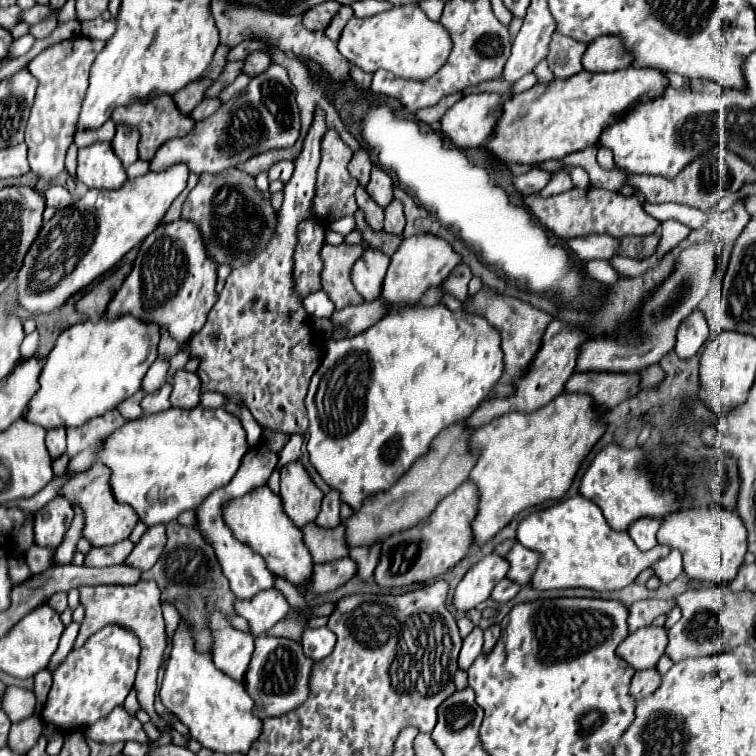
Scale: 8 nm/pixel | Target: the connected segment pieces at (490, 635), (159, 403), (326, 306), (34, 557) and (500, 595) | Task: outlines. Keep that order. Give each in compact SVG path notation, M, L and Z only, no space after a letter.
M498 625L488 627L488 629L484 631L484 647L482 647L482 653L490 653L490 651L494 649L494 645L496 645L496 641L498 641L500 635L502 635L502 633L500 633L500 627L498 627Z
M164 385L162 389L158 389L156 393L150 393L144 397L142 401L142 409L144 409L144 415L152 415L152 413L160 413L160 411L168 411L170 409L170 391L172 387L170 385Z
M318 291L318 293L312 293L312 295L304 297L304 307L306 307L310 317L330 319L332 313L334 313L334 303L330 301L330 297L324 291Z
M34 545L34 547L28 549L24 559L26 559L30 571L34 575L40 575L40 573L44 573L46 569L50 569L54 565L54 549L46 549L46 547Z
M502 579L502 581L494 587L494 591L492 591L490 597L492 597L494 601L498 601L498 603L506 603L506 601L514 599L518 591L520 591L520 585L514 585L514 581L510 581L510 579Z

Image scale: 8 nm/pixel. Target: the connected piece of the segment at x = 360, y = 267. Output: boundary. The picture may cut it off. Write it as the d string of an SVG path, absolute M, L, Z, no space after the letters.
M366 249L360 261L356 261L352 269L352 283L364 301L374 301L380 297L388 265L390 257L384 257L384 253L376 249Z

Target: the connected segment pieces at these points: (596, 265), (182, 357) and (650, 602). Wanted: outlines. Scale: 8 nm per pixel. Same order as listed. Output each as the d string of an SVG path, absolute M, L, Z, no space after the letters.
M586 261L582 265L582 271L586 277L600 281L600 283L610 283L610 281L618 279L618 273L610 267L608 261Z
M180 351L178 355L174 355L174 357L170 358L169 361L170 366L167 372L167 383L172 385L174 373L176 373L180 367L184 367L186 361L188 361L188 351Z
M644 599L636 601L628 607L628 633L634 633L640 627L650 625L658 615L664 615L666 609L674 607L674 601L662 601L662 599Z

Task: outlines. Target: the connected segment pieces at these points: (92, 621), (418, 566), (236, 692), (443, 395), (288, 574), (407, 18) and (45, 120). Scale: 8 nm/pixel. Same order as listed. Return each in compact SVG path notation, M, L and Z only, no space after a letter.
M138 581L136 585L94 585L94 587L78 587L80 603L86 609L84 623L80 625L80 633L76 637L74 649L80 649L90 635L100 631L110 623L120 623L126 629L132 629L140 639L142 655L140 655L140 669L136 675L134 689L138 693L138 701L144 711L154 715L154 693L156 693L156 673L162 663L162 653L166 649L166 633L164 633L164 619L160 609L160 593L154 581Z
M464 481L454 493L438 503L428 519L420 521L412 529L390 535L382 545L382 557L374 573L376 583L386 589L404 587L434 581L454 569L474 545L472 521L478 513L478 499L478 487L472 481Z
M182 623L174 635L160 699L164 707L188 727L190 737L214 753L248 755L262 733L262 721L254 717L254 701L246 693L244 685L216 669L210 653L196 653L190 631Z
M438 303L434 307L414 305L414 307L398 309L396 313L394 311L388 313L376 325L372 325L370 329L366 329L366 331L354 335L354 337L348 337L348 339L342 339L342 341L328 341L326 343L326 355L324 355L318 371L312 377L308 393L306 393L306 399L304 399L304 405L306 405L306 411L308 411L308 419L310 419L310 427L308 427L310 437L308 437L308 445L306 447L308 447L308 453L310 453L312 467L318 471L318 475L324 479L324 483L330 489L336 489L340 493L340 501L342 503L346 503L354 511L358 511L362 507L364 499L374 497L374 495L378 495L382 491L388 491L398 481L398 477L404 475L412 467L412 463L416 459L426 455L430 451L432 439L444 427L448 427L450 423L454 423L458 419L466 419L484 401L484 397L490 393L492 385L502 375L502 369L504 369L502 357L504 355L502 355L502 349L500 349L498 331L484 317L472 315L472 313L466 313L466 311L452 313L442 303Z
M266 485L250 491L240 499L228 501L224 505L222 515L226 517L226 525L232 529L234 537L238 537L238 541L250 545L254 553L264 557L266 567L270 569L272 575L290 581L294 587L302 587L310 581L314 561L310 557L308 547L302 541L302 531L294 529L294 525L286 521L286 515L282 513L280 497L276 497Z
M412 3L366 19L352 17L338 41L338 51L362 71L376 73L378 69L384 69L396 77L422 81L432 77L438 67L446 63L446 57L450 55L450 35L446 35L436 21L430 21L424 11Z
M72 37L42 51L34 61L28 63L28 71L38 79L36 99L30 109L26 125L26 147L28 163L34 173L42 179L52 181L64 171L64 157L70 147L70 133L74 133L74 121L78 121L78 105L86 93L86 81L96 55L106 47L106 41L92 37Z

